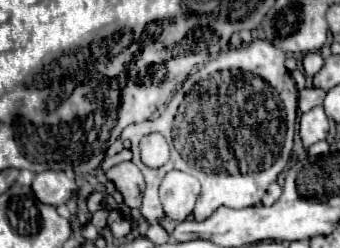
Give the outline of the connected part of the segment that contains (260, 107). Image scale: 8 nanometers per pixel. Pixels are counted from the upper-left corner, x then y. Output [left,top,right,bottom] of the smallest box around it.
[121,39,299,221]

